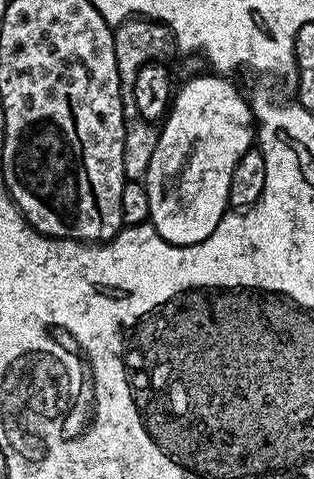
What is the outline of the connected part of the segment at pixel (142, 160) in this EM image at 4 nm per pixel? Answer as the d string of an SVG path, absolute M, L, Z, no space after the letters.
M131 17L113 30L115 62L118 63L120 98L123 101L124 115L124 154L122 155L122 167L127 180L143 182L150 155L154 155L158 129L155 124L142 120L137 115L137 107L134 105L133 85L134 75L141 66L151 61L164 59L164 56L173 53L174 41L169 29L158 22L148 18Z

